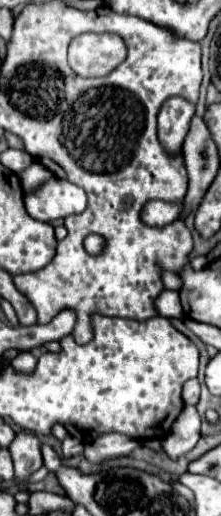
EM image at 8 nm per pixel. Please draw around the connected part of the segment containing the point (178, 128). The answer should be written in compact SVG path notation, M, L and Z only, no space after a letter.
M169 98L159 112L157 118L157 134L159 134L159 142L163 146L163 150L171 156L177 156L181 146L183 146L183 138L189 130L189 122L195 114L195 106L183 98Z

